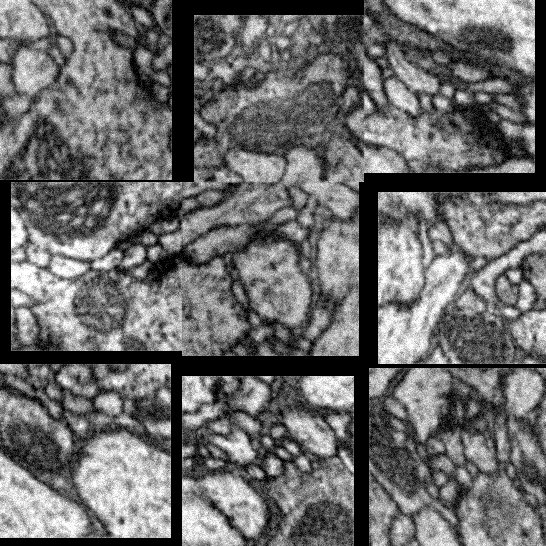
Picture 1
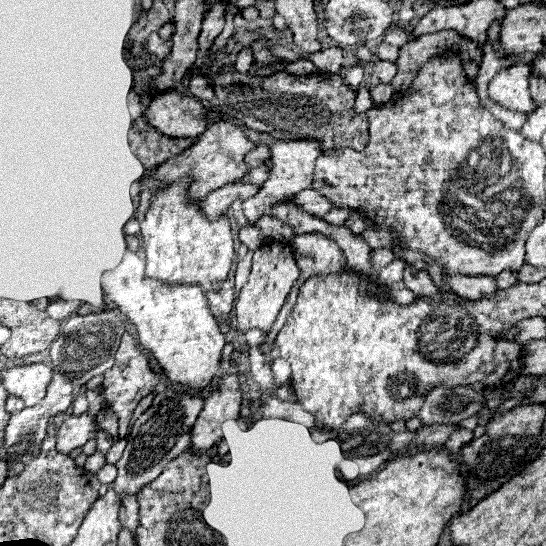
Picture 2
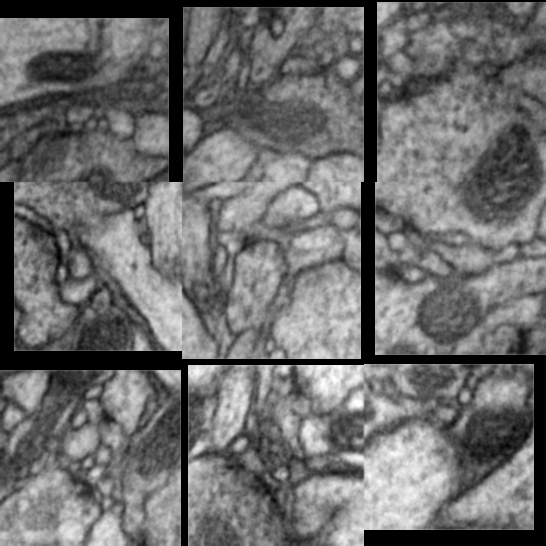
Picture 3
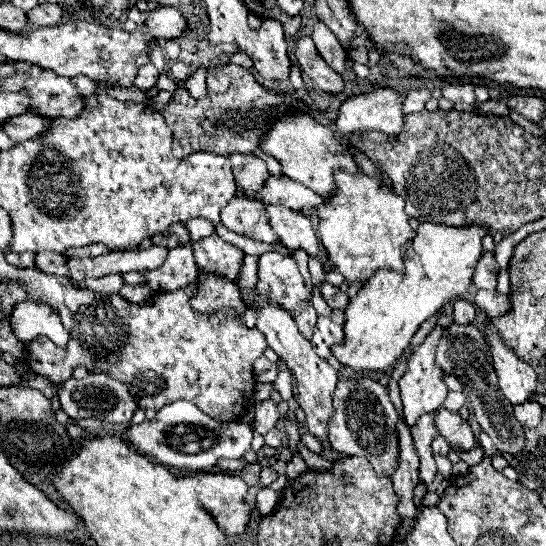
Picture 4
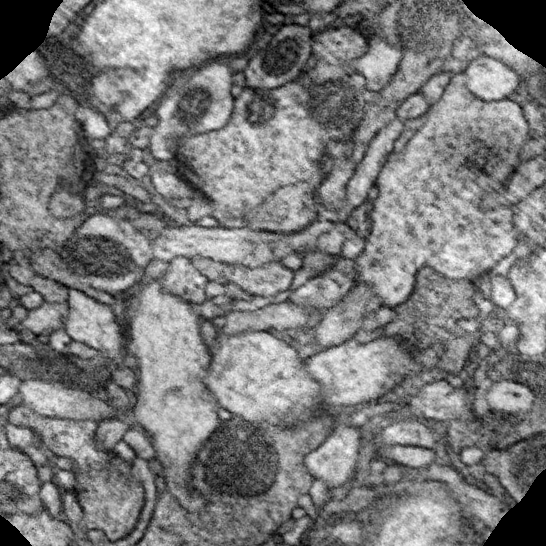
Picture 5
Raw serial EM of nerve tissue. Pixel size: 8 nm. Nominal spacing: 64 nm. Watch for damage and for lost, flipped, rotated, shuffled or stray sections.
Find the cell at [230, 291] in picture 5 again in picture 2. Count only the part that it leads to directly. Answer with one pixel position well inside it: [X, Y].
[254, 237]

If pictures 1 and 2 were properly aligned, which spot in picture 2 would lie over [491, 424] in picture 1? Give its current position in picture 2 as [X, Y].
[58, 414]

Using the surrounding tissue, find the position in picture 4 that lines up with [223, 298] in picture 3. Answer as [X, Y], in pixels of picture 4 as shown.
[316, 299]

